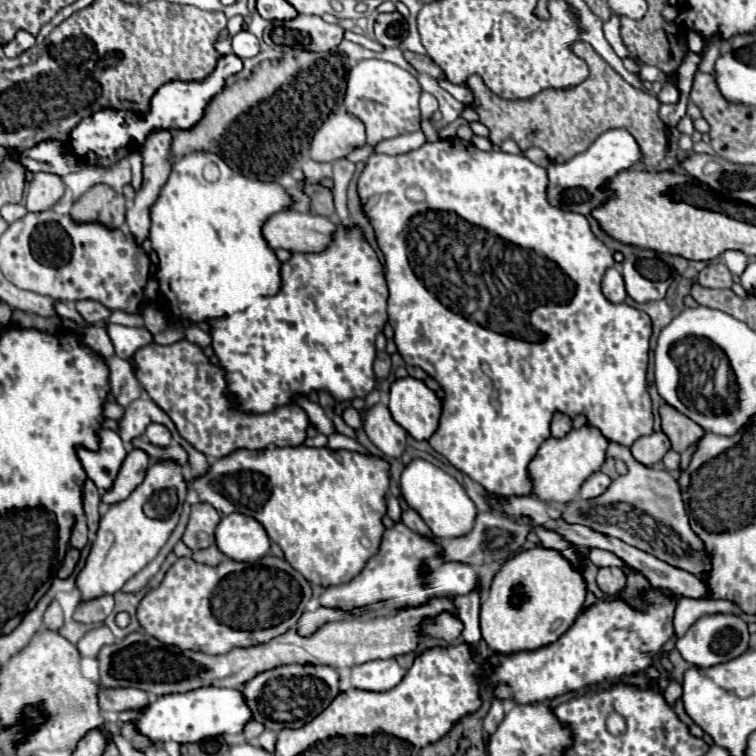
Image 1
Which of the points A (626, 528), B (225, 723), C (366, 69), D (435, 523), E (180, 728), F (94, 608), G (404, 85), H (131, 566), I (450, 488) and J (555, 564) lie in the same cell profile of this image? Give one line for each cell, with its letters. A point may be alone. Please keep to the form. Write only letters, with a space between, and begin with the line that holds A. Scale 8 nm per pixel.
A
B E
C G
D I
F
H
J

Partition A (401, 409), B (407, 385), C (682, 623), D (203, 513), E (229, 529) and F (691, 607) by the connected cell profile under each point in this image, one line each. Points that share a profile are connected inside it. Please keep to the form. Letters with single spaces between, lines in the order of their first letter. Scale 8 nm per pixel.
A B
C F
D
E

